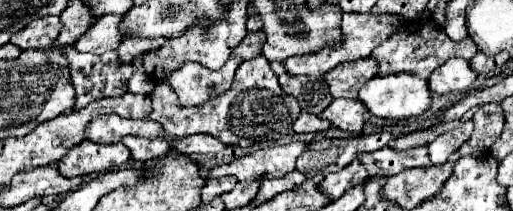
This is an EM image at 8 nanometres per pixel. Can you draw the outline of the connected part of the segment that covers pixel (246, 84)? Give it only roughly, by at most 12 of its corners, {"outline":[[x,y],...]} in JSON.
{"outline":[[264,56],[232,88],[180,108],[168,84],[146,120],[178,140],[204,132],[228,146],[292,134],[298,102]]}

